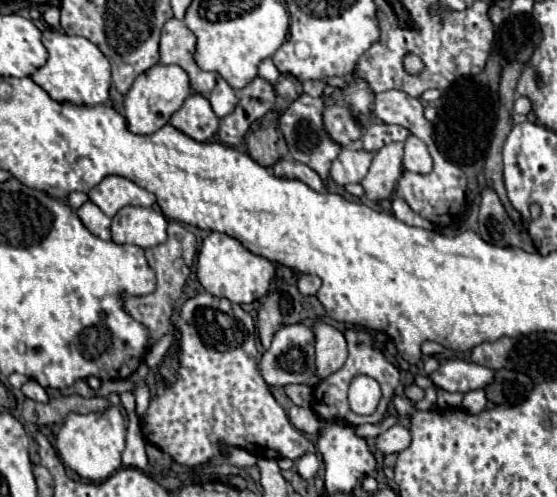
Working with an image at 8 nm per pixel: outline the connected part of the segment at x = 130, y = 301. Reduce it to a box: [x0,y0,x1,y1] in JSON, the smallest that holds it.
[124,220,198,342]

